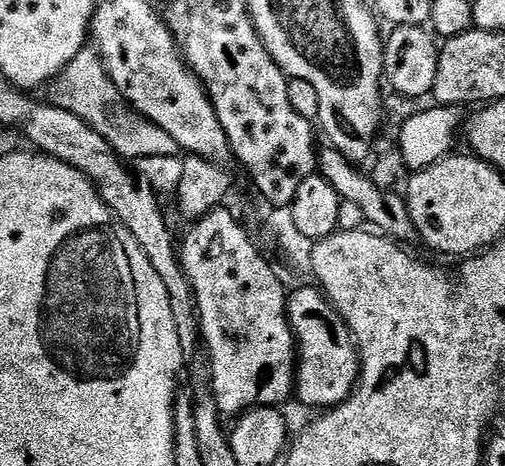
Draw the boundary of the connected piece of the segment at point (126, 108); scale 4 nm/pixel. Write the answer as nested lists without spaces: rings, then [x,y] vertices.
[[[93,46],[83,47],[80,53],[76,53],[76,57],[72,57],[72,61],[62,70],[53,87],[53,106],[68,109],[76,113],[76,117],[92,125],[92,129],[96,129],[96,133],[100,133],[100,137],[104,137],[108,145],[112,145],[112,149],[121,159],[177,160],[183,154],[182,146],[168,133],[164,133],[160,125],[156,125],[151,119],[145,119],[127,103],[120,89],[116,89],[111,81],[104,61]]]

